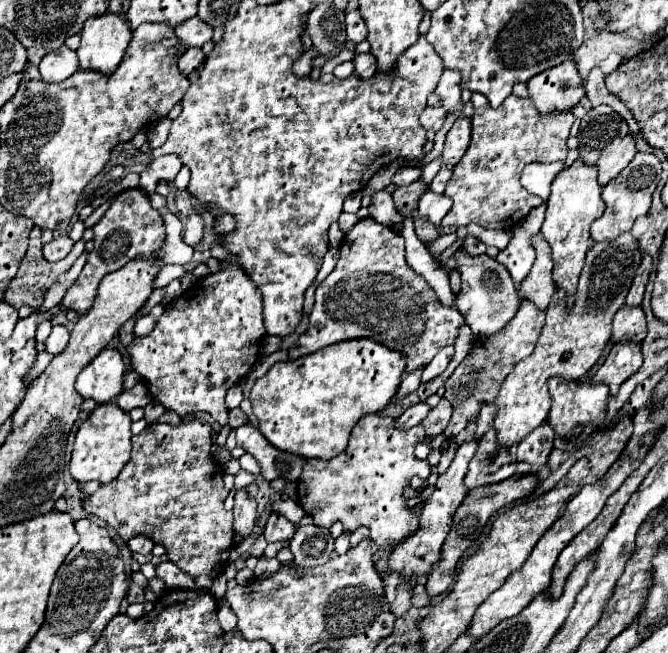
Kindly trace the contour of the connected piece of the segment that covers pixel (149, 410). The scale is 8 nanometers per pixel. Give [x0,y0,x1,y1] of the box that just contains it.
[144,402,166,424]

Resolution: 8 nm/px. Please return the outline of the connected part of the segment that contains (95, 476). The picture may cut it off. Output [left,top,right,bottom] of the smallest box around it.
[70,403,132,483]

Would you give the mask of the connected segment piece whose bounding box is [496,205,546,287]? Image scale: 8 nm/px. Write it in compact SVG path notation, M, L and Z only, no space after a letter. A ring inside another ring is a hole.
M546 205L532 209L528 217L512 229L512 239L508 247L500 251L496 257L496 261L502 263L510 271L516 287L520 285L520 281L524 281L526 273L534 265L534 249L530 245L530 237L540 231L542 221L544 221L544 211L546 211Z

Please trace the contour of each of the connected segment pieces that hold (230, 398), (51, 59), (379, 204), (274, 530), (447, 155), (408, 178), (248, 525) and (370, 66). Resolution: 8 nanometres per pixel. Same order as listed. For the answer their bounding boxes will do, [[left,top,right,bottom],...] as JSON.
[[225,385,244,409],[40,45,78,83],[368,191,404,233],[264,511,296,543],[442,117,472,165],[392,167,422,187],[234,489,258,537],[354,53,376,79]]

